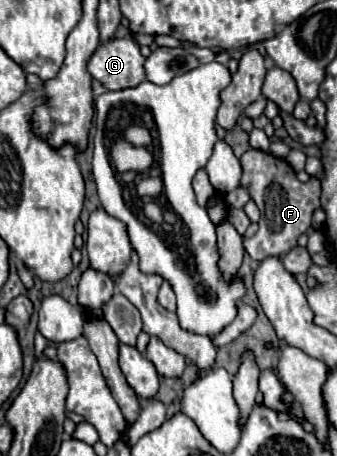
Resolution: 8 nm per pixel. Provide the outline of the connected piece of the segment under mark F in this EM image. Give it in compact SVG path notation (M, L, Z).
M247 150L241 156L241 168L243 168L241 186L249 188L251 198L257 202L261 210L257 234L243 240L245 252L257 262L261 262L265 256L287 254L291 248L297 246L297 238L311 226L313 210L319 208L321 184L317 180L299 182L295 170L283 158L275 158L261 150Z

